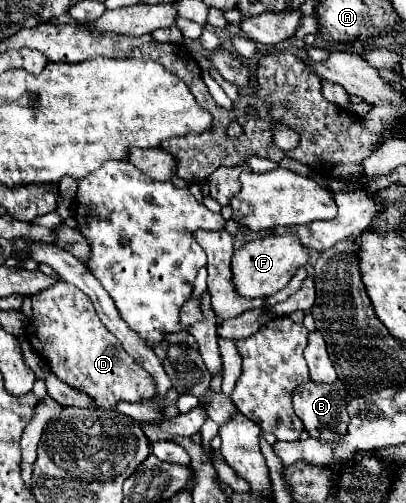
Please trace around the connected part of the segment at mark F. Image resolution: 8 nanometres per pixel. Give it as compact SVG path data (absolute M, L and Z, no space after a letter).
M270 234L262 236L258 240L252 240L238 248L232 256L232 274L234 274L234 286L238 294L246 298L258 298L258 296L272 296L274 292L282 290L290 278L296 274L298 268L306 266L310 260L308 250L300 246L296 234Z

